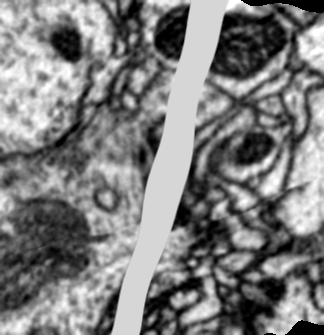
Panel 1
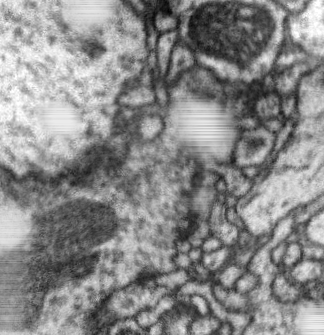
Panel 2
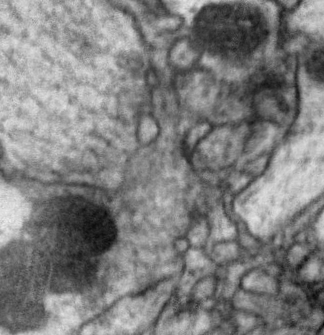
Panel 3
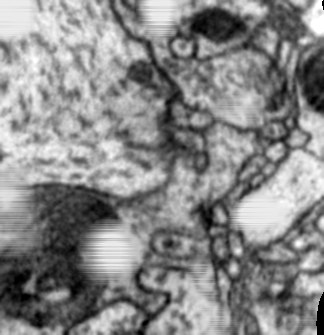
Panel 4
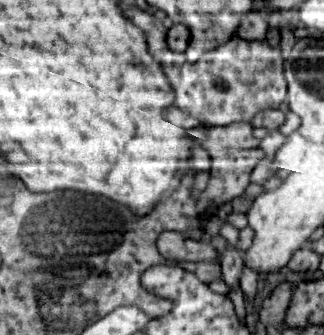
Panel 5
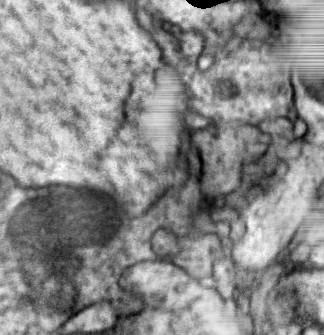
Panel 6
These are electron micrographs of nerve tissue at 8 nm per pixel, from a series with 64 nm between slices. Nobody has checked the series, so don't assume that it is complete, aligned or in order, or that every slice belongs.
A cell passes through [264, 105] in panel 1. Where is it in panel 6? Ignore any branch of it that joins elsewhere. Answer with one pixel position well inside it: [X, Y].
[282, 132]

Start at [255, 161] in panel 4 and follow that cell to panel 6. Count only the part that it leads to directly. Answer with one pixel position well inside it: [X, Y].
[253, 174]

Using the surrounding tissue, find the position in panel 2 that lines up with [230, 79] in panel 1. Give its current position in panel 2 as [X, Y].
[231, 68]

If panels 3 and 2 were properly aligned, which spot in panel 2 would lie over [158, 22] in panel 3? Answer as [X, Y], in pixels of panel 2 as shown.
[163, 21]

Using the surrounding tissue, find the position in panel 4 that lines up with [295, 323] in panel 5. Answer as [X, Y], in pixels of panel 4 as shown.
[278, 316]

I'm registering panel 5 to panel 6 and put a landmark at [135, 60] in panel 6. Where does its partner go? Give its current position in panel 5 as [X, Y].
[121, 51]

